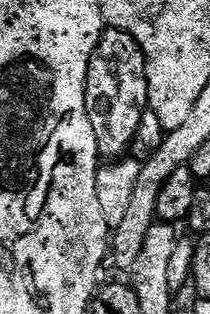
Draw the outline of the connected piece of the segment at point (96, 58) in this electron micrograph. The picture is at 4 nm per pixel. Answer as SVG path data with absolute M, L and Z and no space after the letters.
M104 29L89 60L85 108L89 112L89 124L93 124L93 136L97 136L100 159L118 160L124 157L137 136L137 124L141 124L141 116L149 107L147 61L137 40L123 30Z

